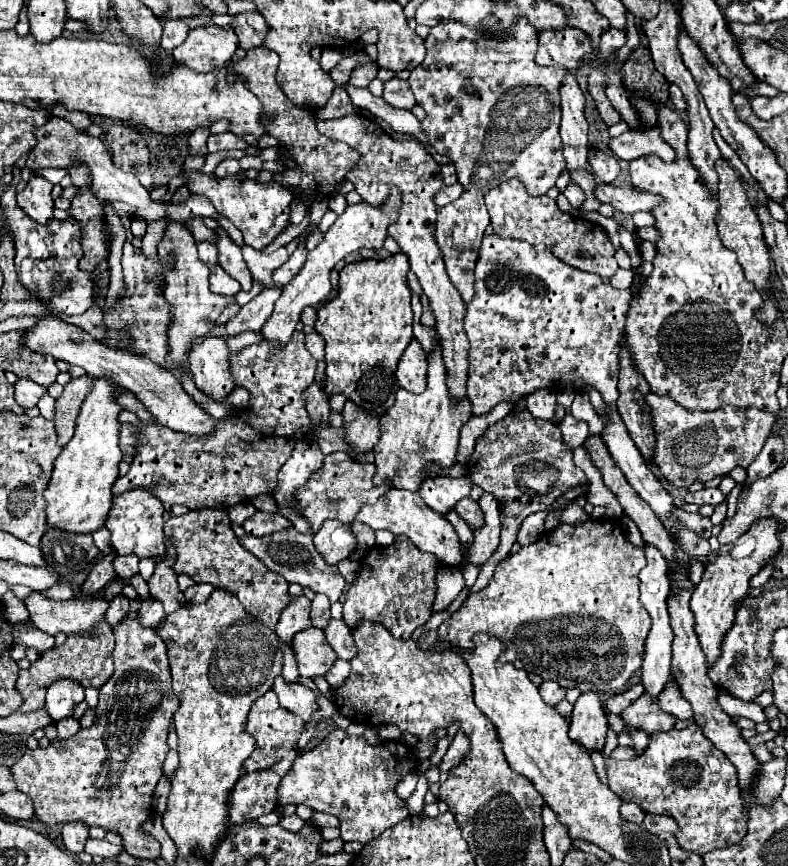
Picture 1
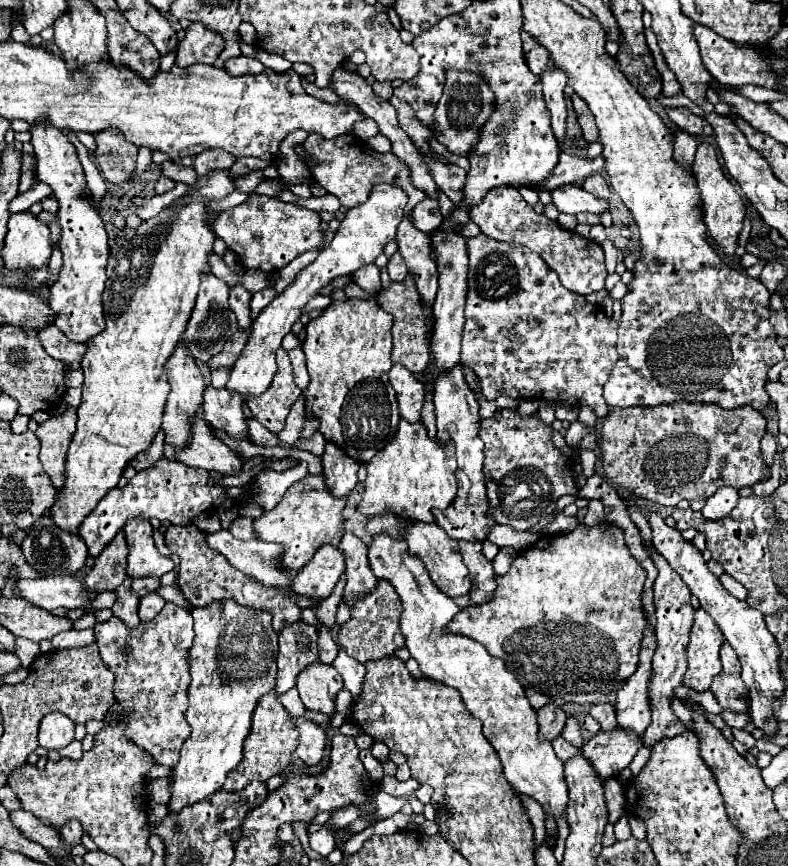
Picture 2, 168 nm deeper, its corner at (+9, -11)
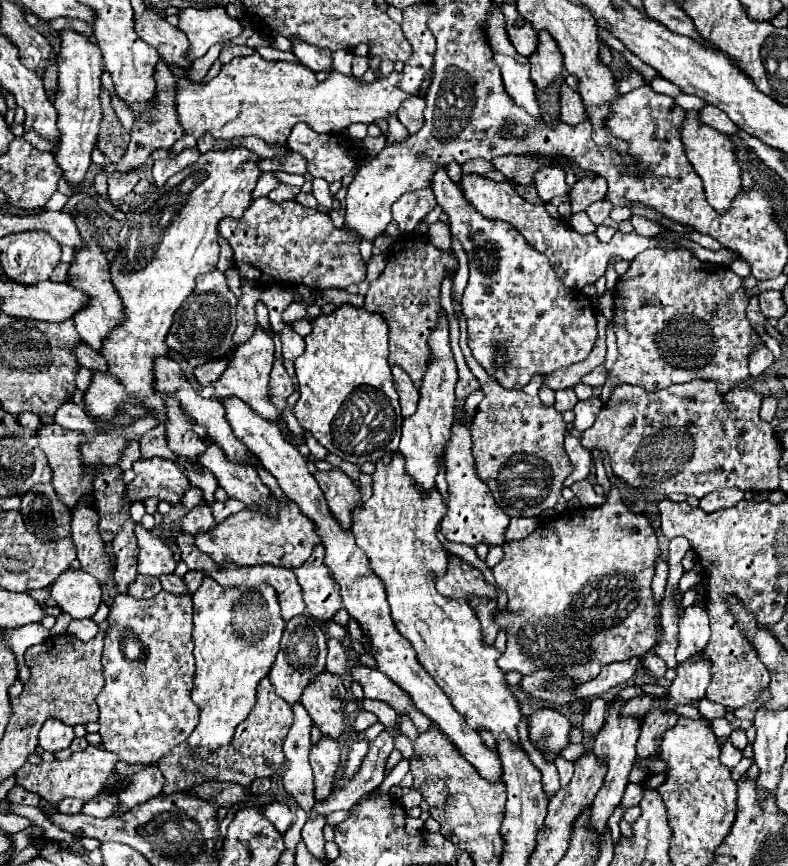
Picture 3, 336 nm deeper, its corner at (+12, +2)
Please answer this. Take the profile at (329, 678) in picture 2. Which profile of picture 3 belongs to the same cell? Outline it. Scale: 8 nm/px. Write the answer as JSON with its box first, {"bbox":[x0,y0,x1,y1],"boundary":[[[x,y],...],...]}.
{"bbox":[302,672,350,740],"boundary":[[[322,672],[314,678],[312,684],[302,694],[302,704],[312,718],[312,724],[318,726],[322,736],[330,736],[338,740],[348,730],[350,720],[342,710],[342,702],[346,698],[346,688],[342,678]]]}

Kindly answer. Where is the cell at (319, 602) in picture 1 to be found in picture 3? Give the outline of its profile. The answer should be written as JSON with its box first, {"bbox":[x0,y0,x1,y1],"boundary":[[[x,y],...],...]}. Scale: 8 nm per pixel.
{"bbox":[326,638,350,678],"boundary":[[[330,638],[330,640],[328,640],[326,672],[330,672],[330,674],[342,678],[344,674],[348,674],[348,668],[350,668],[350,664],[348,664],[348,654],[346,654],[344,646],[342,646],[338,640]]]}

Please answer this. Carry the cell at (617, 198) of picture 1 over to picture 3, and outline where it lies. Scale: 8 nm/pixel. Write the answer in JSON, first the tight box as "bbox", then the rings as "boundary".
{"bbox":[534,166,570,202],"boundary":[[[546,166],[534,174],[534,186],[542,202],[550,202],[552,198],[566,196],[570,186],[564,180],[564,170],[560,166]]]}

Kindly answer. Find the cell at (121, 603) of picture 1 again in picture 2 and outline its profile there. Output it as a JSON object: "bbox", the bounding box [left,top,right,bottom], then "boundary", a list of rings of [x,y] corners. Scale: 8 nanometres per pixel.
{"bbox":[95,603,195,767],"boundary":[[[165,603],[159,617],[151,623],[141,622],[136,628],[125,627],[119,617],[95,623],[95,639],[99,643],[103,663],[115,673],[113,693],[127,711],[125,735],[139,747],[149,751],[157,763],[175,767],[179,749],[191,733],[185,721],[187,709],[187,649],[195,637],[193,617],[185,607]]]}

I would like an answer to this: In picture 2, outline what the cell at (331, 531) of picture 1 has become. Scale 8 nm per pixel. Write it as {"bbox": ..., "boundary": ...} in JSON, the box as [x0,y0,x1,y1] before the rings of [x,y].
{"bbox":[293,545,343,599],"boundary":[[[333,545],[319,547],[311,563],[307,563],[303,571],[299,571],[299,575],[293,579],[293,589],[301,595],[325,599],[333,591],[341,573],[343,553]]]}

